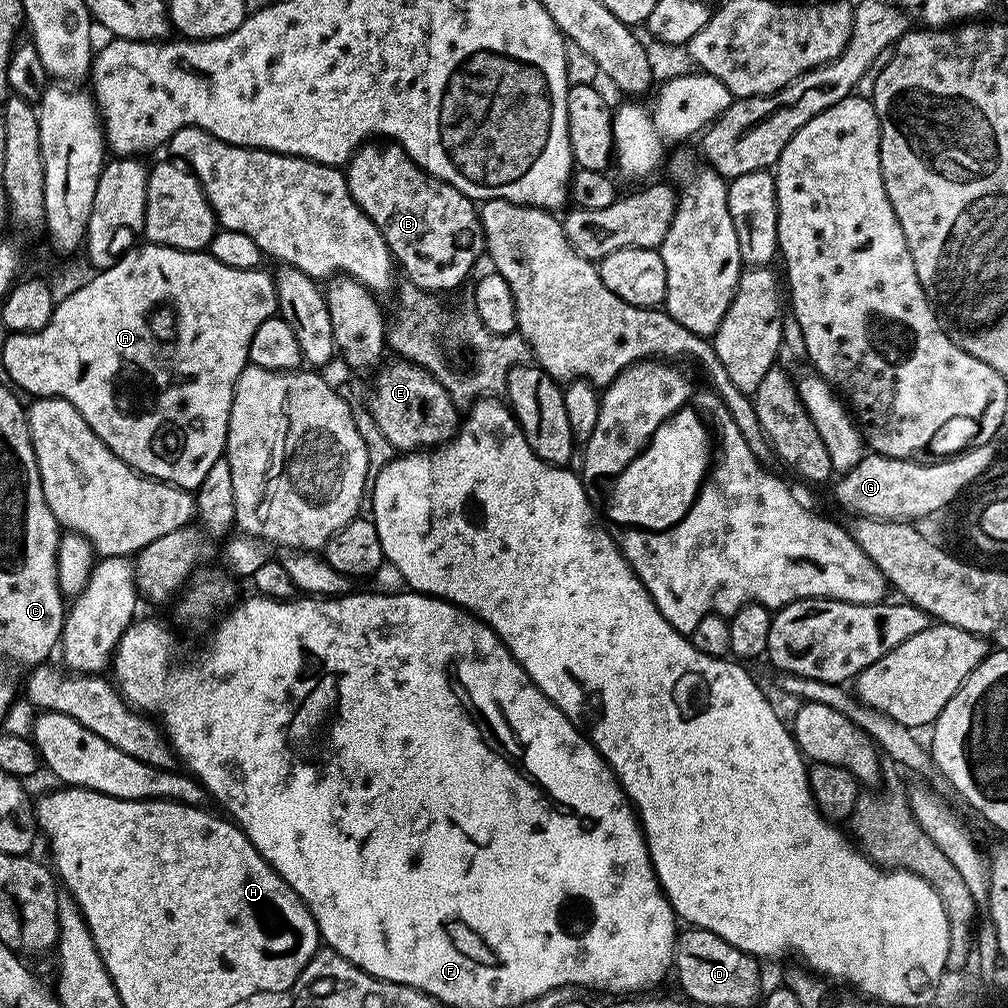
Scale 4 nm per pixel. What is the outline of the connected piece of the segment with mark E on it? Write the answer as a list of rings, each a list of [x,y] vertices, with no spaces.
[[[401,358],[393,360],[393,364],[385,363],[375,373],[372,393],[366,397],[366,405],[378,429],[400,454],[431,450],[448,443],[462,423],[461,409],[442,388],[441,382],[422,366]]]

